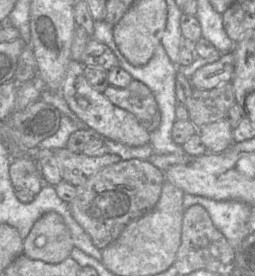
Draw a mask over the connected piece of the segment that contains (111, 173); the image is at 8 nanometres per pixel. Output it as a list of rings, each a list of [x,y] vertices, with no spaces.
[[[148,160],[120,161],[101,169],[84,185],[77,187],[78,193],[70,204],[72,216],[94,245],[102,250],[116,240],[129,223],[155,207],[165,181],[164,171]]]

